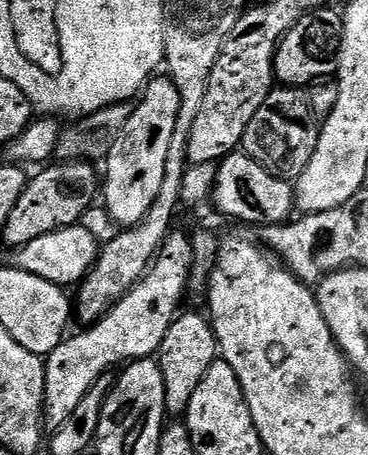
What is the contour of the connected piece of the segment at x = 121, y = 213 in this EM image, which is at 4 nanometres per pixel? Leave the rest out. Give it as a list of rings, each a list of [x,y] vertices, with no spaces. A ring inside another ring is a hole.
[[[168,76],[151,78],[104,163],[104,205],[119,227],[140,224],[155,203],[160,184],[164,184],[164,164],[168,164],[168,148],[172,145],[172,132],[176,132],[176,116],[180,116],[180,92],[176,92],[176,84]]]

